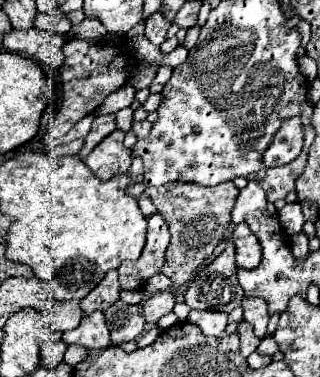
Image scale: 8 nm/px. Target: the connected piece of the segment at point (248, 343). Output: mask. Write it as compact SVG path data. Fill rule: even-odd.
M244 321L238 323L236 333L238 333L238 337L240 337L240 357L246 359L250 353L256 351L260 339L256 339L256 335L252 333L252 327L248 327L248 323L244 323Z

